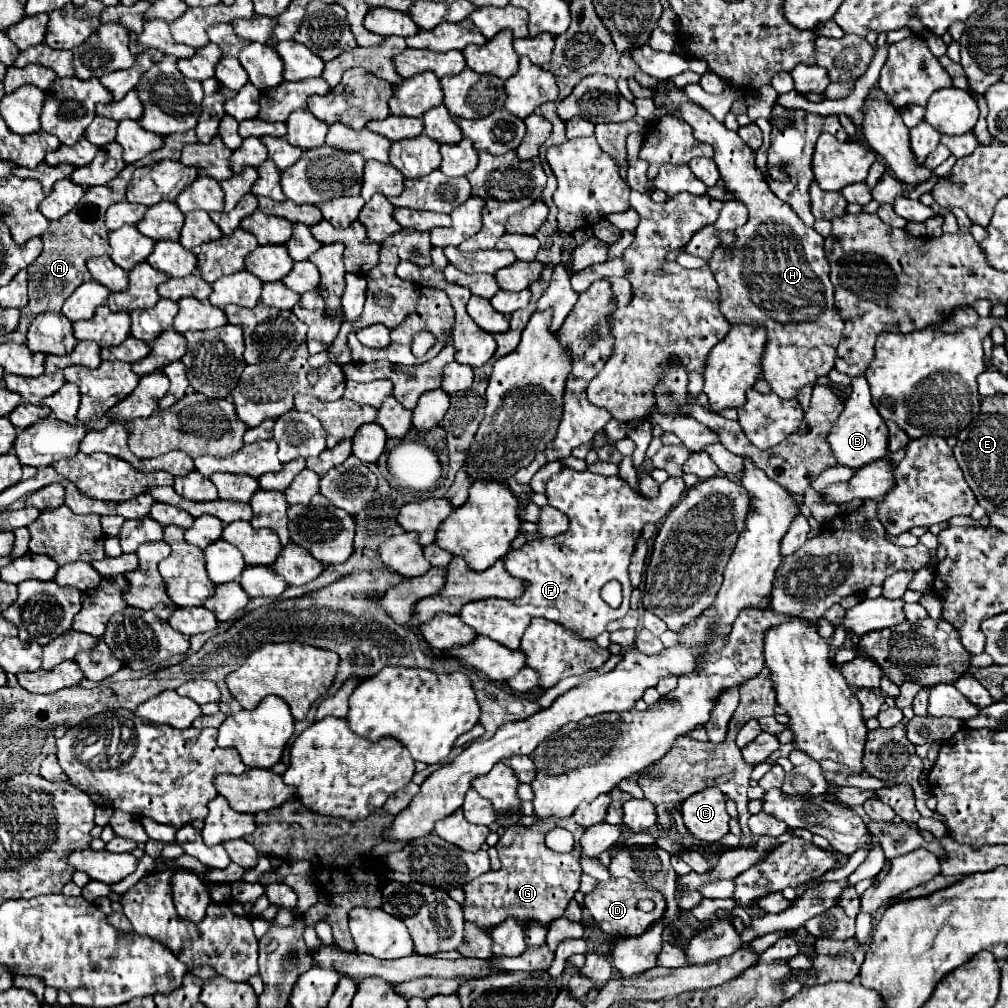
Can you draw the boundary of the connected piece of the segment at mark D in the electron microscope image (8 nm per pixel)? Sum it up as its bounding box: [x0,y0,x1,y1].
[584,879,666,935]

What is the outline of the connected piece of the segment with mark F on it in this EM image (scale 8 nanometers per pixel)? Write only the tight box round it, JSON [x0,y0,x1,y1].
[460,469,684,649]

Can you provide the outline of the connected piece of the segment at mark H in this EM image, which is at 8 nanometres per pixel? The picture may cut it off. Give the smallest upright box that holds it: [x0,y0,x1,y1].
[654,81,844,399]

